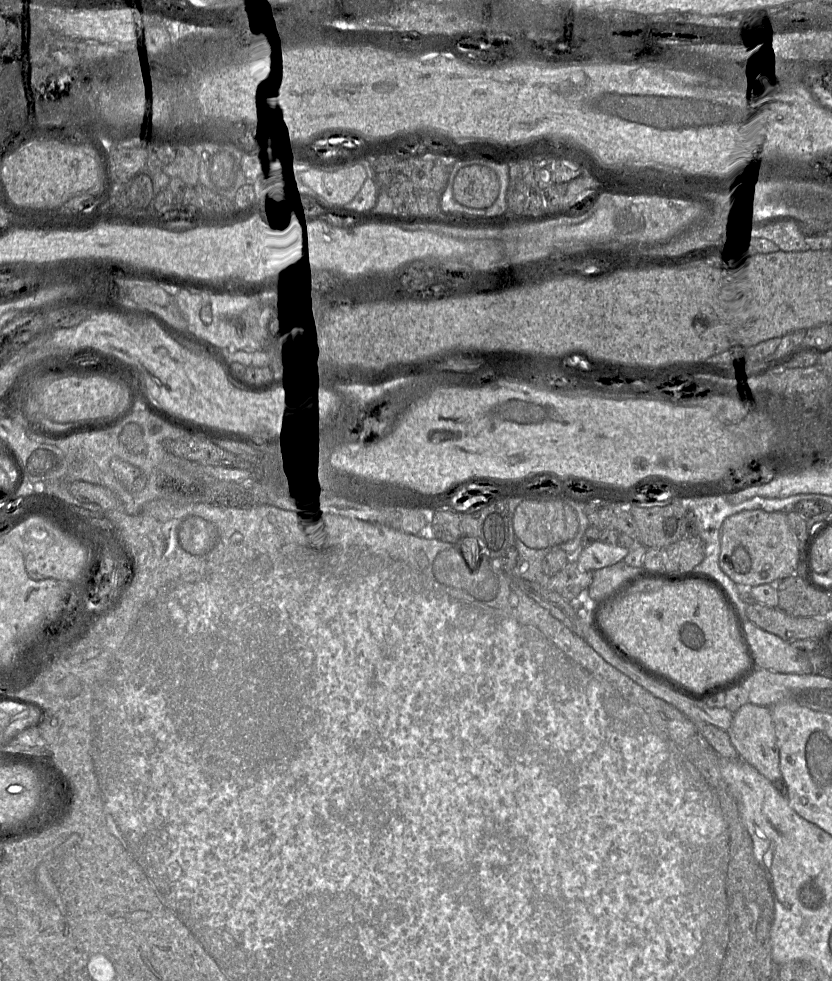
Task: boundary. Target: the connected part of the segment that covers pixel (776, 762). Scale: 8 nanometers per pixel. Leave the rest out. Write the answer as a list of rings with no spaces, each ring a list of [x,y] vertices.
[[[747,703],[733,715],[731,727],[727,731],[738,757],[754,767],[769,781],[782,779],[776,730],[768,707]]]

